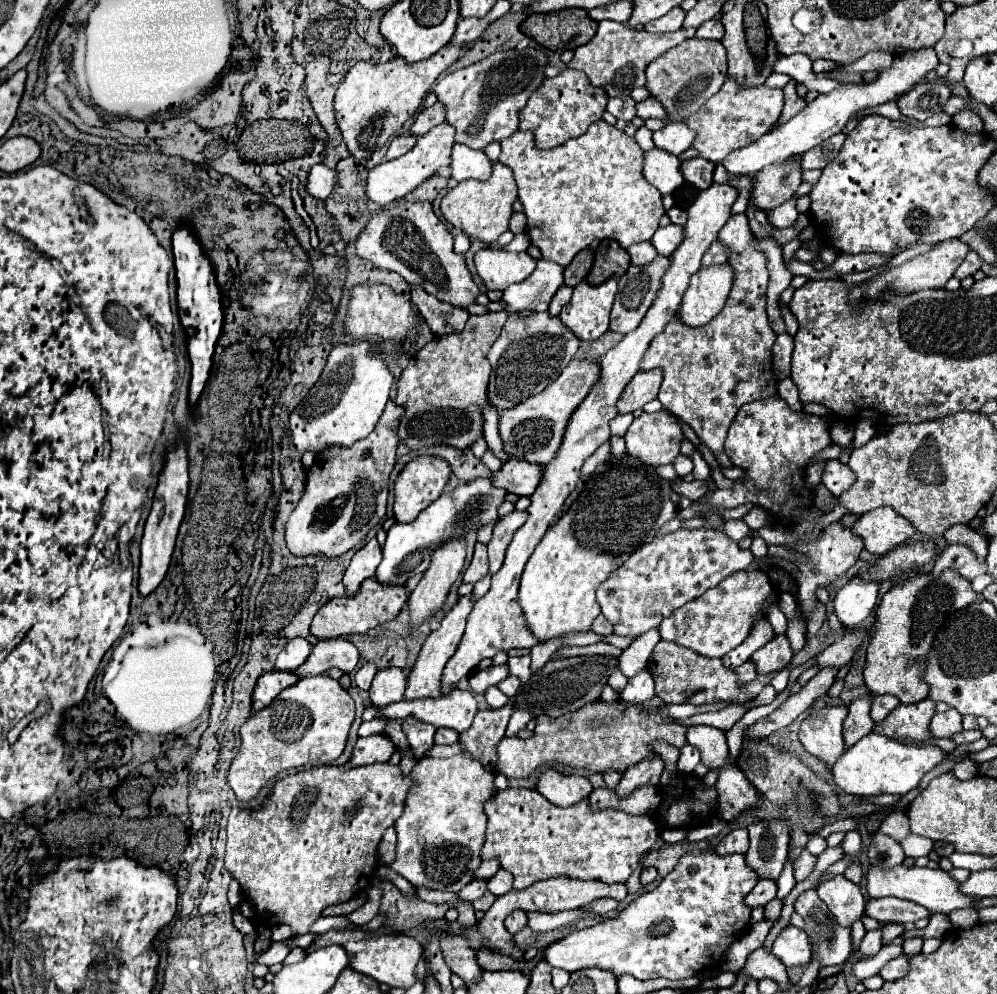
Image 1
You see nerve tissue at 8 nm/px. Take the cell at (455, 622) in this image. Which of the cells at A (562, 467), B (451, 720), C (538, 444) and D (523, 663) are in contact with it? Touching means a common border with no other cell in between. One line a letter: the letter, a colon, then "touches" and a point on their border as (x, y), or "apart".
A: touches (456, 649)
B: touches (422, 697)
C: apart
D: apart

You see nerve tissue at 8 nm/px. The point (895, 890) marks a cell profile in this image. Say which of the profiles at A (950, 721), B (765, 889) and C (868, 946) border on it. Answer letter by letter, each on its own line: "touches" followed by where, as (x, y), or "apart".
A: apart
B: apart
C: apart

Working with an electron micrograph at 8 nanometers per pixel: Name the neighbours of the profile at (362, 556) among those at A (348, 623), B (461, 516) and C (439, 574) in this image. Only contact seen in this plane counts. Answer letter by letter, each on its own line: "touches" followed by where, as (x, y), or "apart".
A: touches (360, 586)
B: touches (379, 563)
C: apart

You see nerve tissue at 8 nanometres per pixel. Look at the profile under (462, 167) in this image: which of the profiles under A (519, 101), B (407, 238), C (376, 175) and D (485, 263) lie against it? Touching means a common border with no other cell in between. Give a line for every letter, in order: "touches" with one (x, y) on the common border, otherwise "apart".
A: touches (469, 147)
B: apart
C: touches (450, 154)
D: apart

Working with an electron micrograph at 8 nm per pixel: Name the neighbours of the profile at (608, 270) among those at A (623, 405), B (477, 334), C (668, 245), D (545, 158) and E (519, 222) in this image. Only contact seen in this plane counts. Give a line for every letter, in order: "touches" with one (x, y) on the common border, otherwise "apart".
A: apart
B: apart
C: apart
D: touches (616, 241)
E: apart

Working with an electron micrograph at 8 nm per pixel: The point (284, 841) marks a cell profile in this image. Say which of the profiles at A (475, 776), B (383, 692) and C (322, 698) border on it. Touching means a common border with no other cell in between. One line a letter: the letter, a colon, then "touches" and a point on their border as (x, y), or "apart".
A: touches (405, 799)
B: apart
C: touches (318, 765)

